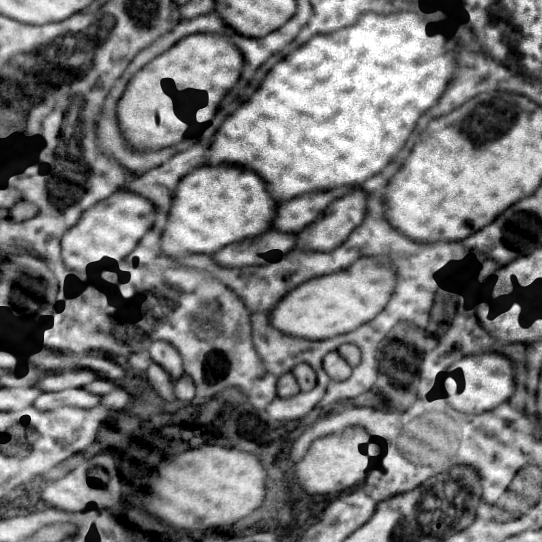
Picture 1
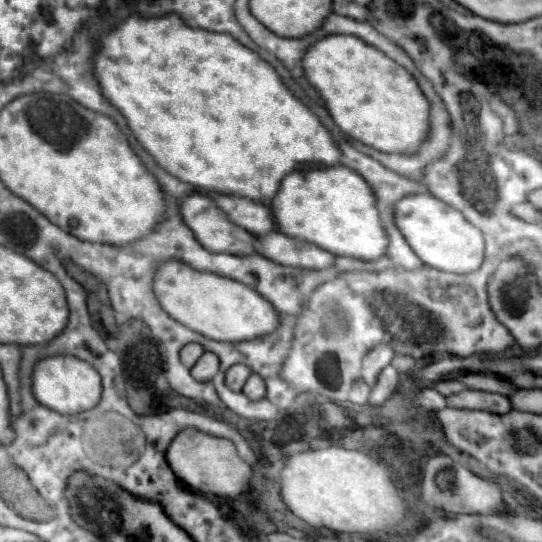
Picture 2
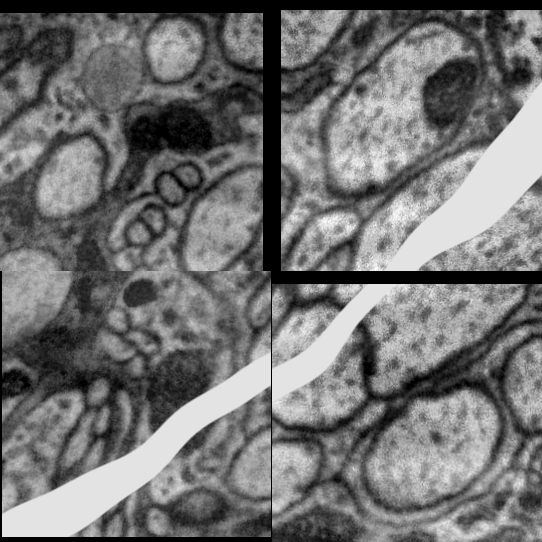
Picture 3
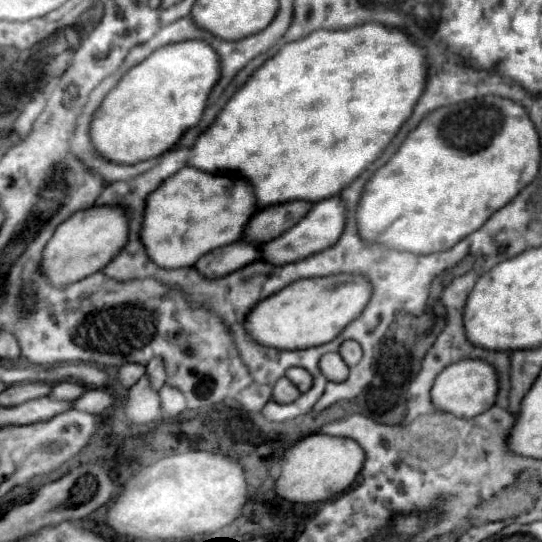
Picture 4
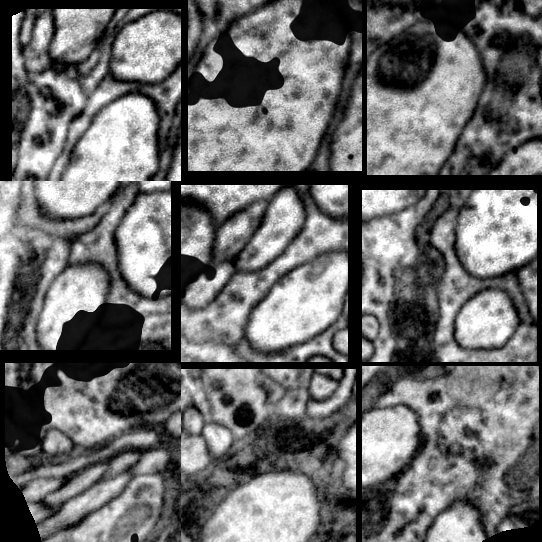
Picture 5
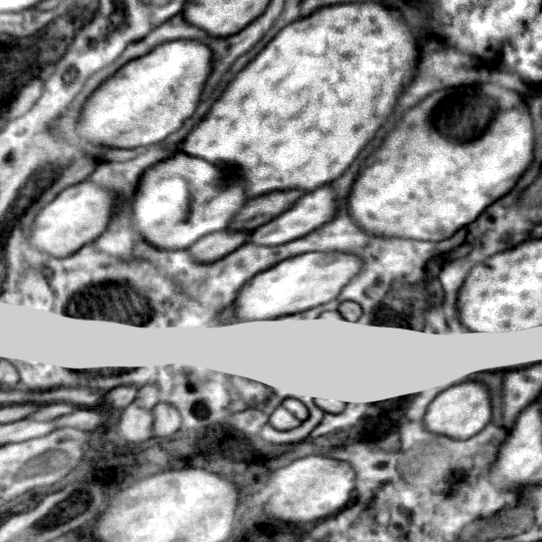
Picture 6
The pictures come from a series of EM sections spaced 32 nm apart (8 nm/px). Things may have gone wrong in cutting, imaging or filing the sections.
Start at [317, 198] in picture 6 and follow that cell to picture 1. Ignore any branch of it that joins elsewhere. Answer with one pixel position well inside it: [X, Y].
[328, 232]

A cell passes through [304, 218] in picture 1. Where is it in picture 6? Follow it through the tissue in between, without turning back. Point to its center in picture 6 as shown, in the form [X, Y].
[258, 211]

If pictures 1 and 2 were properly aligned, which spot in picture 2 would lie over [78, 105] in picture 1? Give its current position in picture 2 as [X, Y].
[463, 105]

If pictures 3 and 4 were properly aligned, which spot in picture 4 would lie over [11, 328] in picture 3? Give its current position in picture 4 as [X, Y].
[145, 500]

